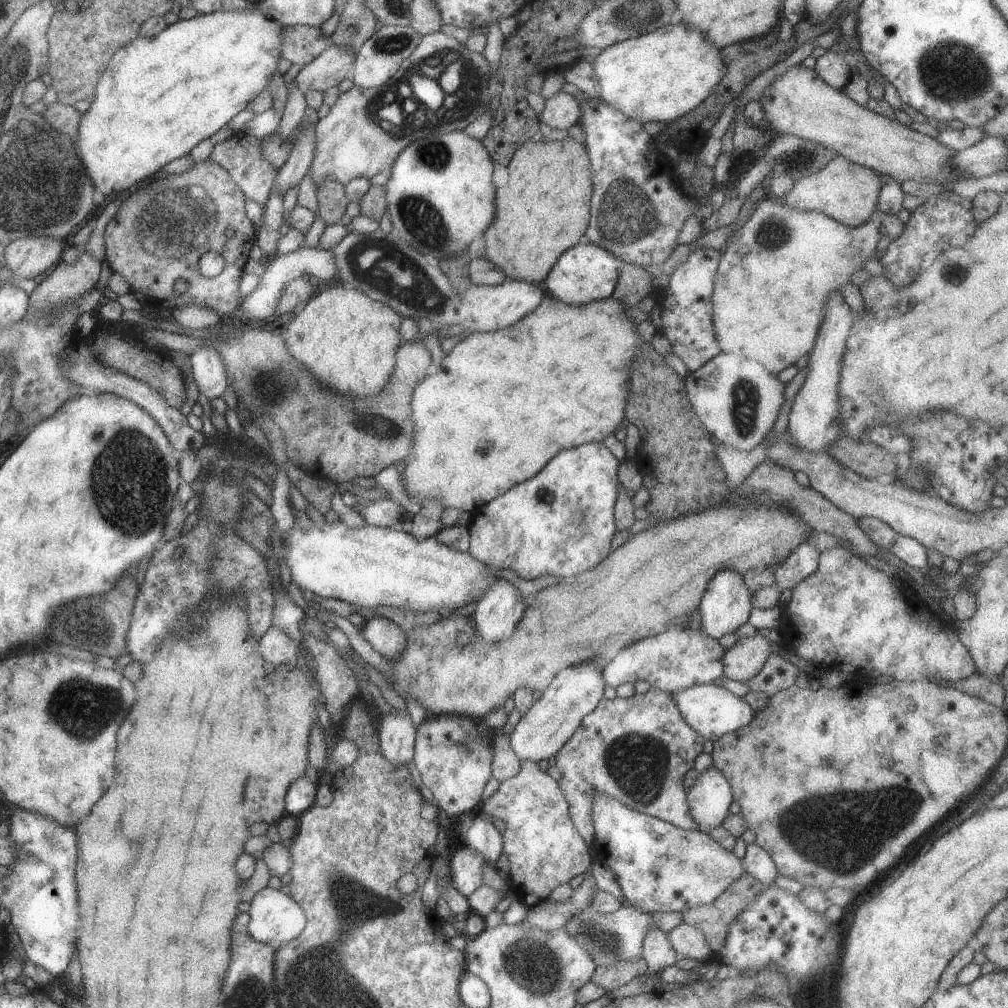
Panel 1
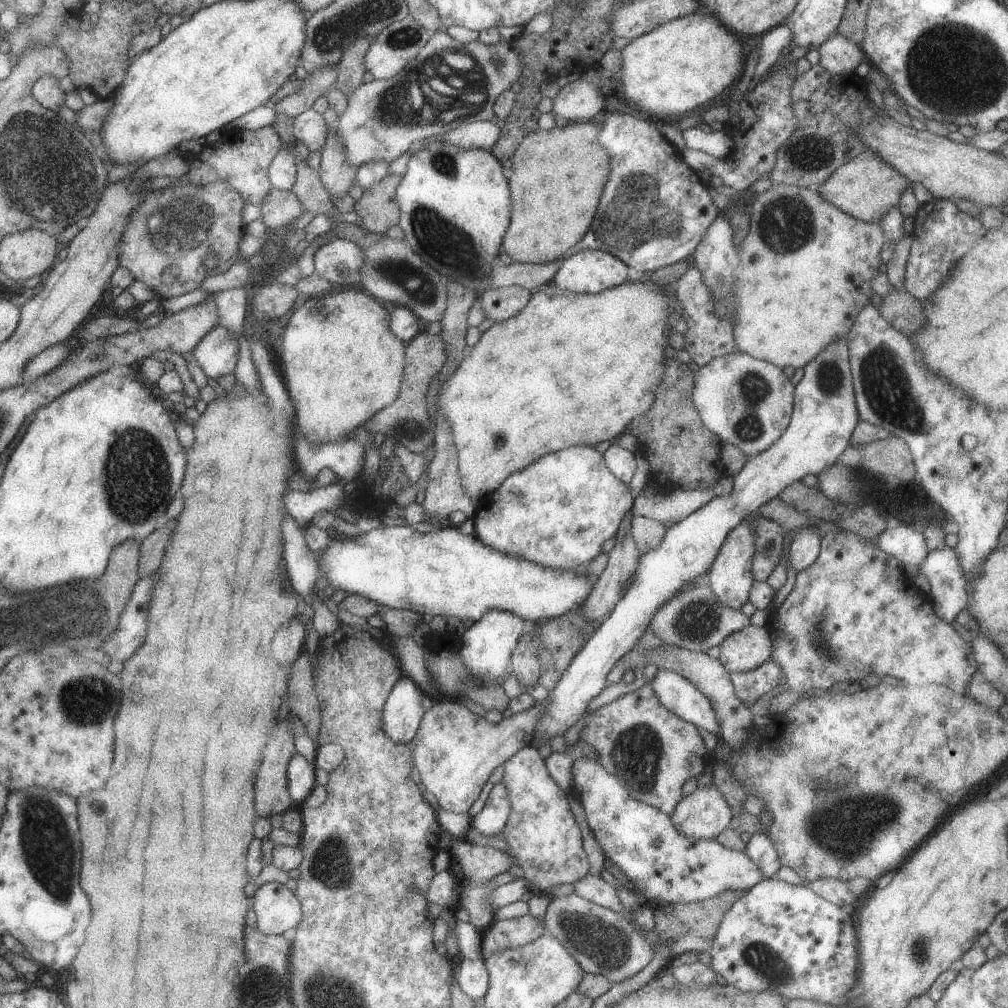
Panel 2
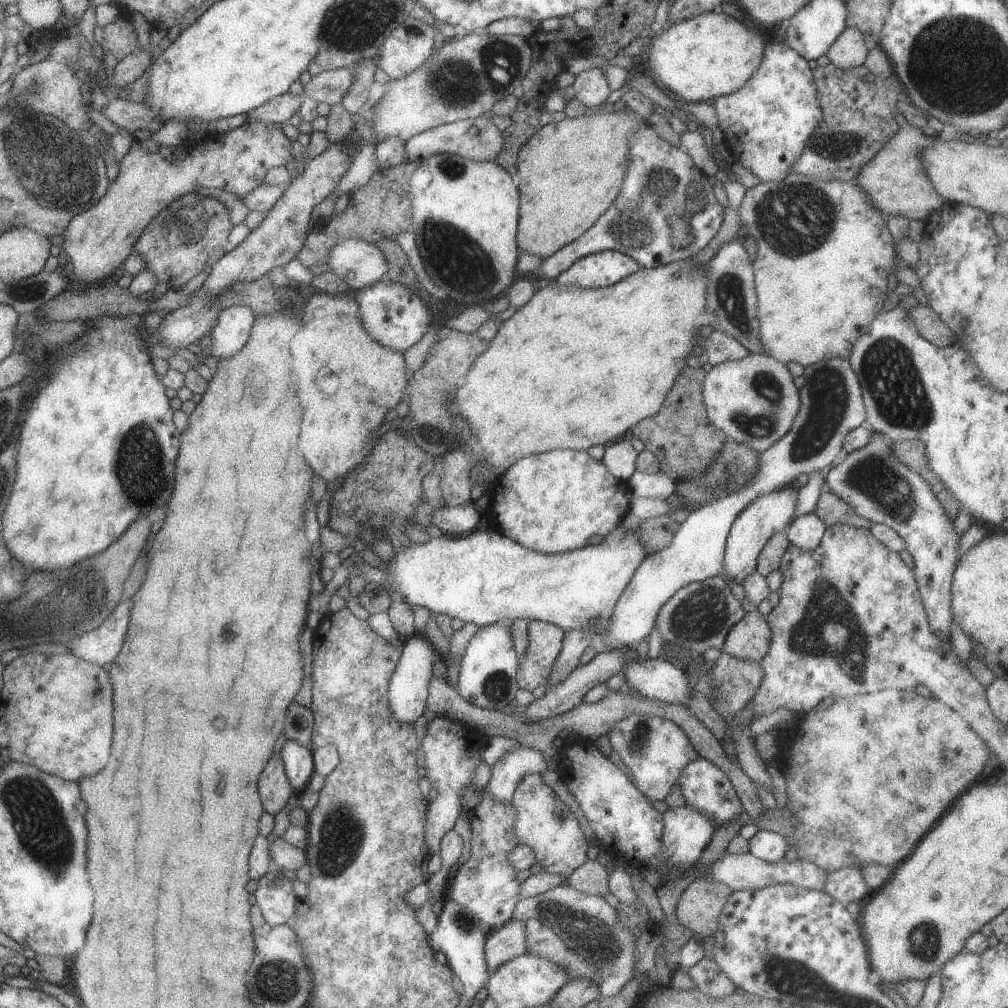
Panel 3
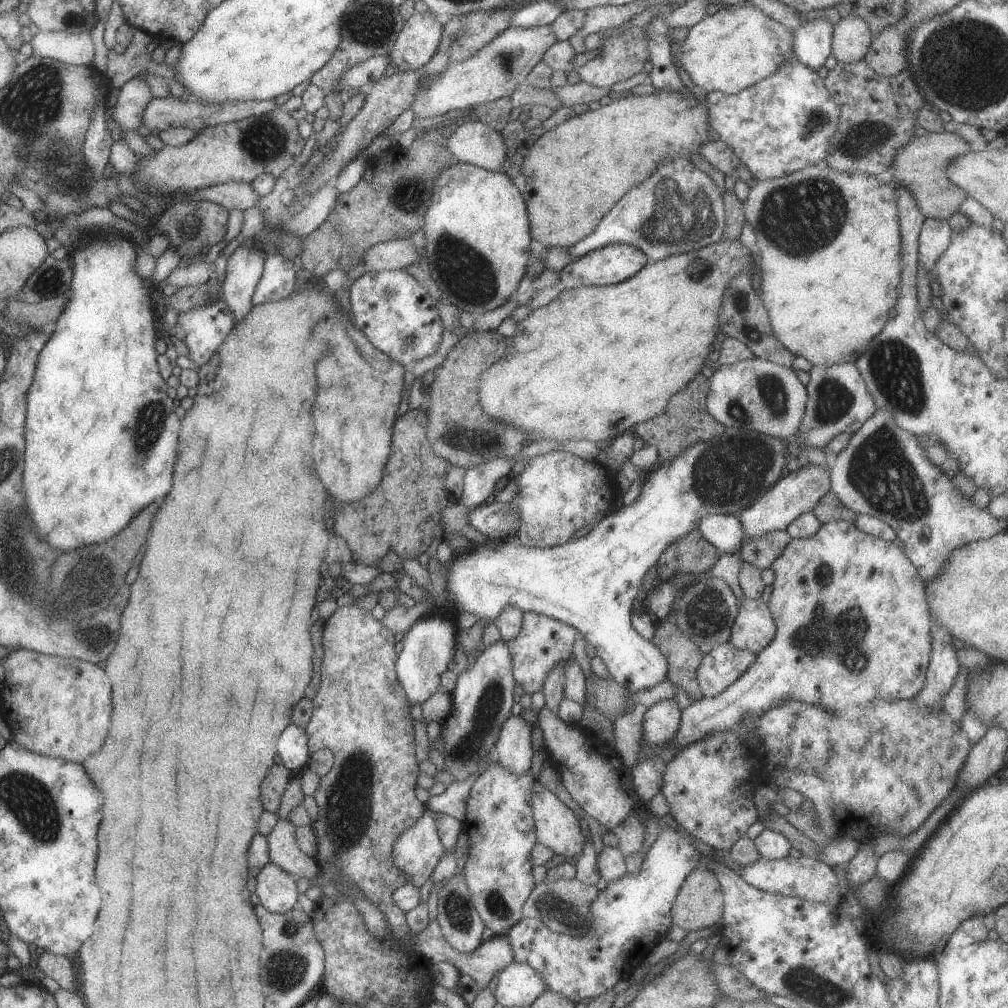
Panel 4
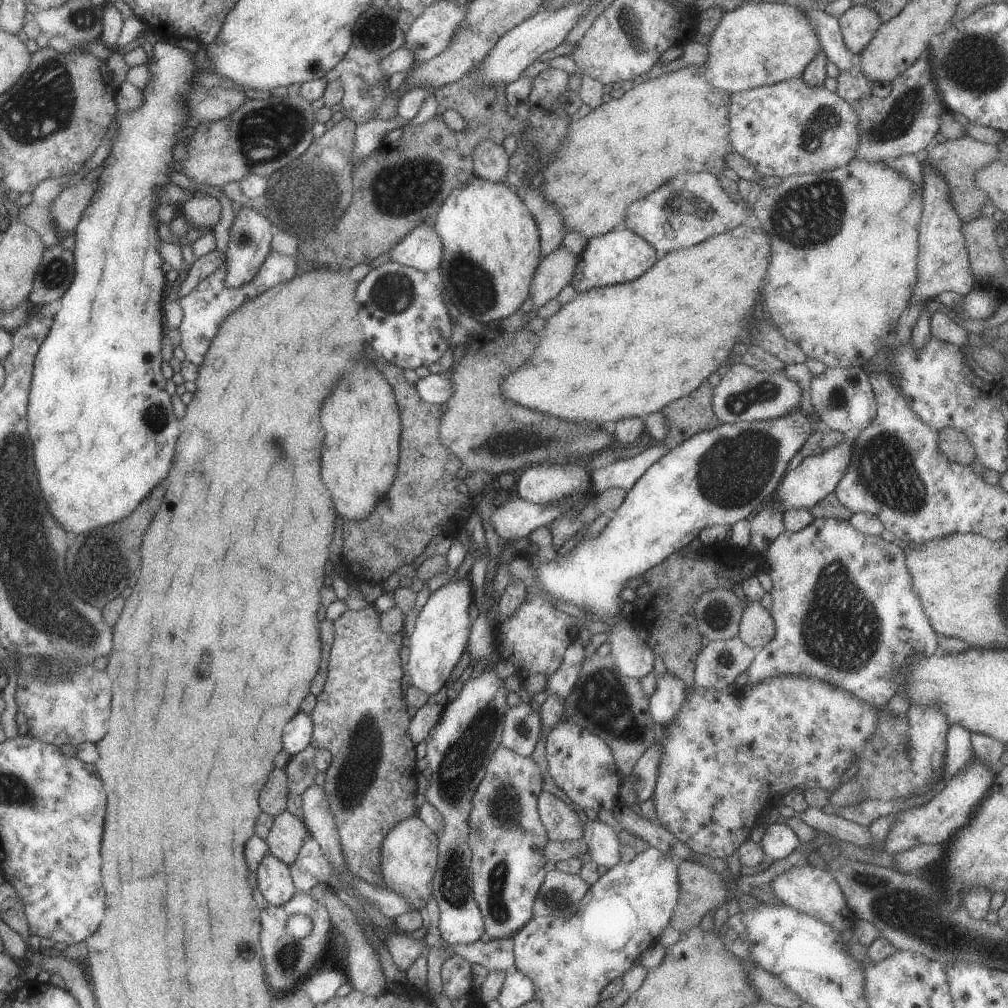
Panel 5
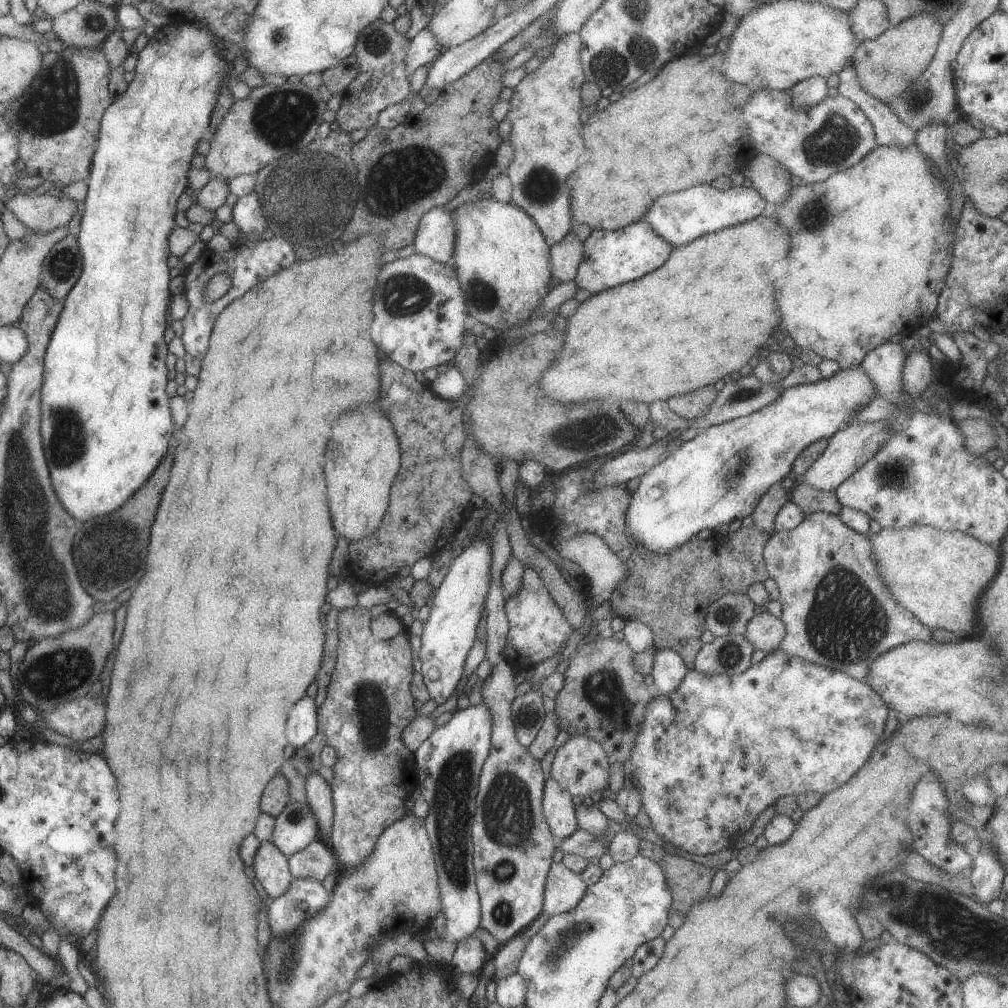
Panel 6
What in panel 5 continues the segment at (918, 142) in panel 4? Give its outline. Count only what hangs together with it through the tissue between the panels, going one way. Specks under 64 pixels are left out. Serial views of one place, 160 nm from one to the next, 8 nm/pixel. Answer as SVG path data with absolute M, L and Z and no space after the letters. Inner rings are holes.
M965 135L958 139L947 139L941 144L933 142L925 148L925 160L923 161L929 163L930 167L943 175L949 187L950 203L953 203L960 221L966 223L981 217L981 208L984 204L989 203L987 195L976 185L974 174L977 169L1002 158L1003 153L999 152L997 144L982 143Z

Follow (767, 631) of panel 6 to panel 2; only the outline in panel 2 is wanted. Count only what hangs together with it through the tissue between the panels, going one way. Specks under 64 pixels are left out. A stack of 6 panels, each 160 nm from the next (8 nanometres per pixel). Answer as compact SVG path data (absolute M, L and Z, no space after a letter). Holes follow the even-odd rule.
M751 624L726 636L718 647L718 661L729 673L757 668L768 660L772 649L767 628Z

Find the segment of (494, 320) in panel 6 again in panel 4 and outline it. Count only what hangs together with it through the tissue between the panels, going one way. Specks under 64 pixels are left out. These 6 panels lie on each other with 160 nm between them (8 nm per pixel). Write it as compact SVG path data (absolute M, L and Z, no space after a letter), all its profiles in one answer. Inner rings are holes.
M461 161L445 167L434 180L430 206L426 210L422 229L425 238L424 256L427 258L424 268L433 272L433 282L441 286L443 296L451 305L474 318L501 306L509 299L525 276L526 266L532 258L533 242L526 204L521 190L502 171L486 171Z

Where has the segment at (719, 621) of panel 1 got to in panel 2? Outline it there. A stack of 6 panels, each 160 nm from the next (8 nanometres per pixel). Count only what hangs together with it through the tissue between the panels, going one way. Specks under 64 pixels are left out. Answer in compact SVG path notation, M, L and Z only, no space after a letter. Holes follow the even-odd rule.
M741 519L734 526L723 541L717 556L713 559L705 579L713 594L727 606L739 609L748 600L748 594L754 578L751 572L752 556L754 553L754 532L750 524Z

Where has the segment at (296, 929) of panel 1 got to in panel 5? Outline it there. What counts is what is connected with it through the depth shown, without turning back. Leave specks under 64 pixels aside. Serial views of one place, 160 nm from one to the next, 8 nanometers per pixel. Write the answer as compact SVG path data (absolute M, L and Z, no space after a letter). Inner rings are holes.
M269 852L257 866L257 884L263 898L273 906L287 902L297 891L289 867Z

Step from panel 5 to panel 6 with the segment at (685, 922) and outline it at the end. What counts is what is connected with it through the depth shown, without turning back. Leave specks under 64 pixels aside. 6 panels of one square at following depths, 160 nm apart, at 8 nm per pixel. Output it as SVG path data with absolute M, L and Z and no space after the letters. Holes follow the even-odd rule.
M665 853L658 861L671 893L668 924L676 929L683 924L691 905L707 898L714 870L685 857Z

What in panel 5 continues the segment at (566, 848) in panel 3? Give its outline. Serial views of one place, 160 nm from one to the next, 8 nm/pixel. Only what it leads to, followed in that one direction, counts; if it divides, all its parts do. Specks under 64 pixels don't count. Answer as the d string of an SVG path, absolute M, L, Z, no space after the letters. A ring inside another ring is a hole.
M541 791L536 803L549 841L572 841L582 837L583 824L569 805L548 791Z

